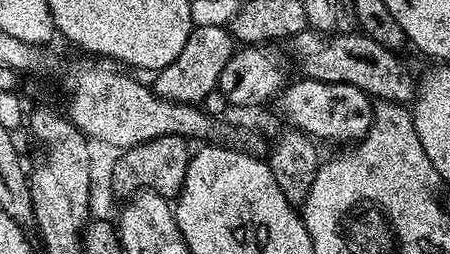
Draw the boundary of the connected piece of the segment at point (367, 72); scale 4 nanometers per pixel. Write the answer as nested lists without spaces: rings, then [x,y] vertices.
[[[308,28],[297,32],[297,36],[290,39],[289,46],[295,49],[295,62],[302,77],[333,84],[353,84],[372,99],[385,102],[407,104],[414,99],[417,74],[407,67],[402,53],[377,44],[377,40],[362,32],[335,32],[328,36]]]

